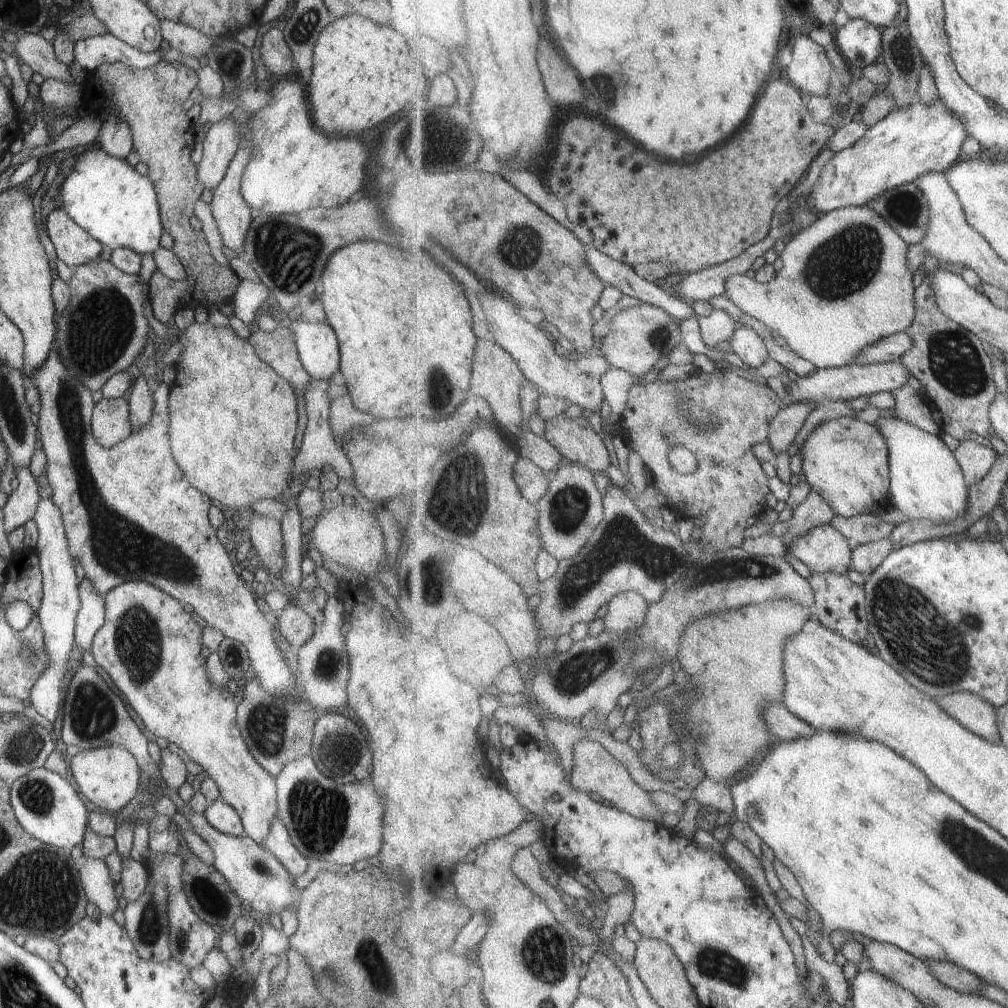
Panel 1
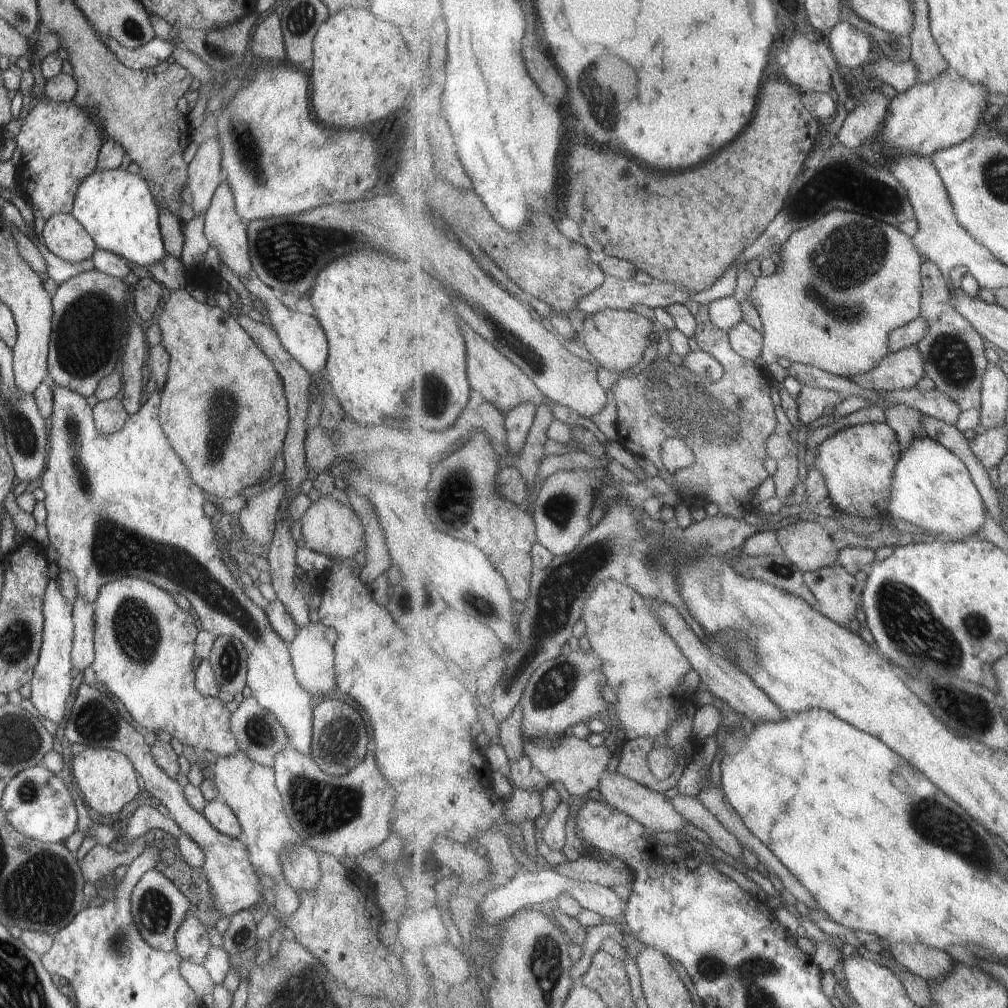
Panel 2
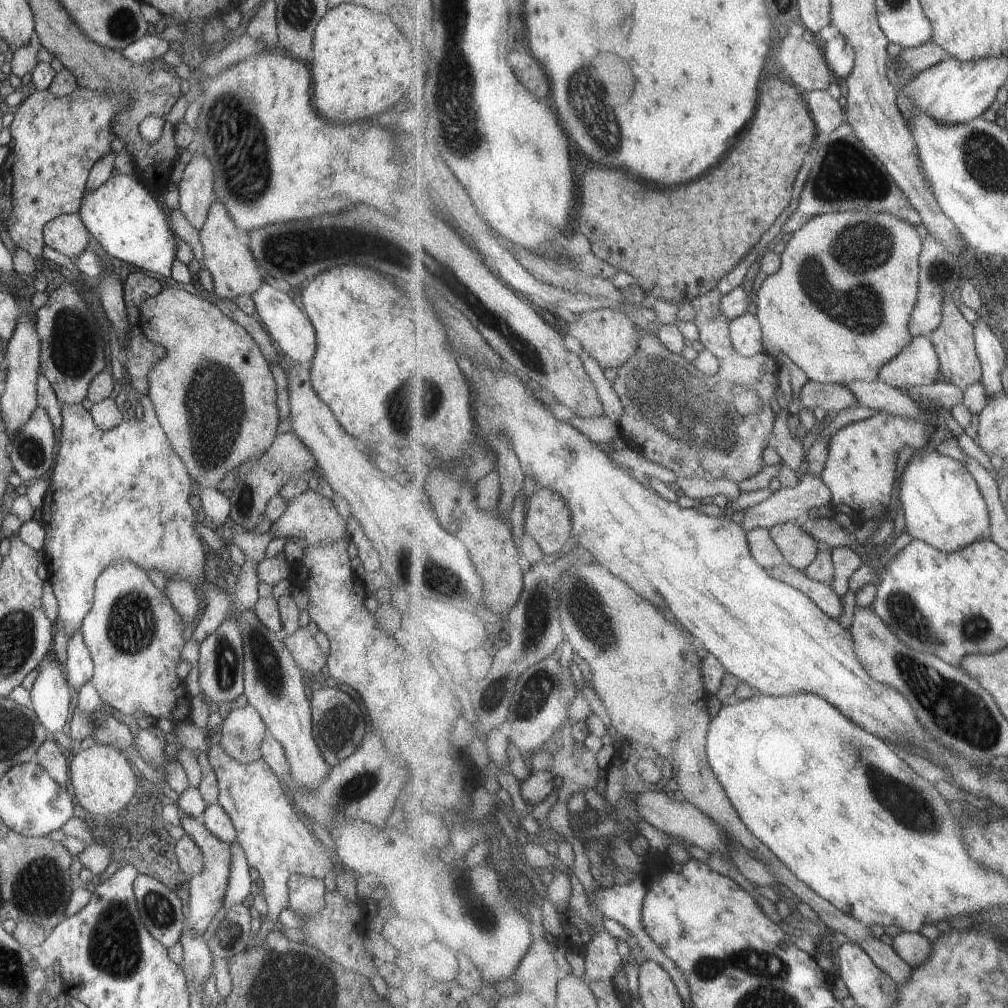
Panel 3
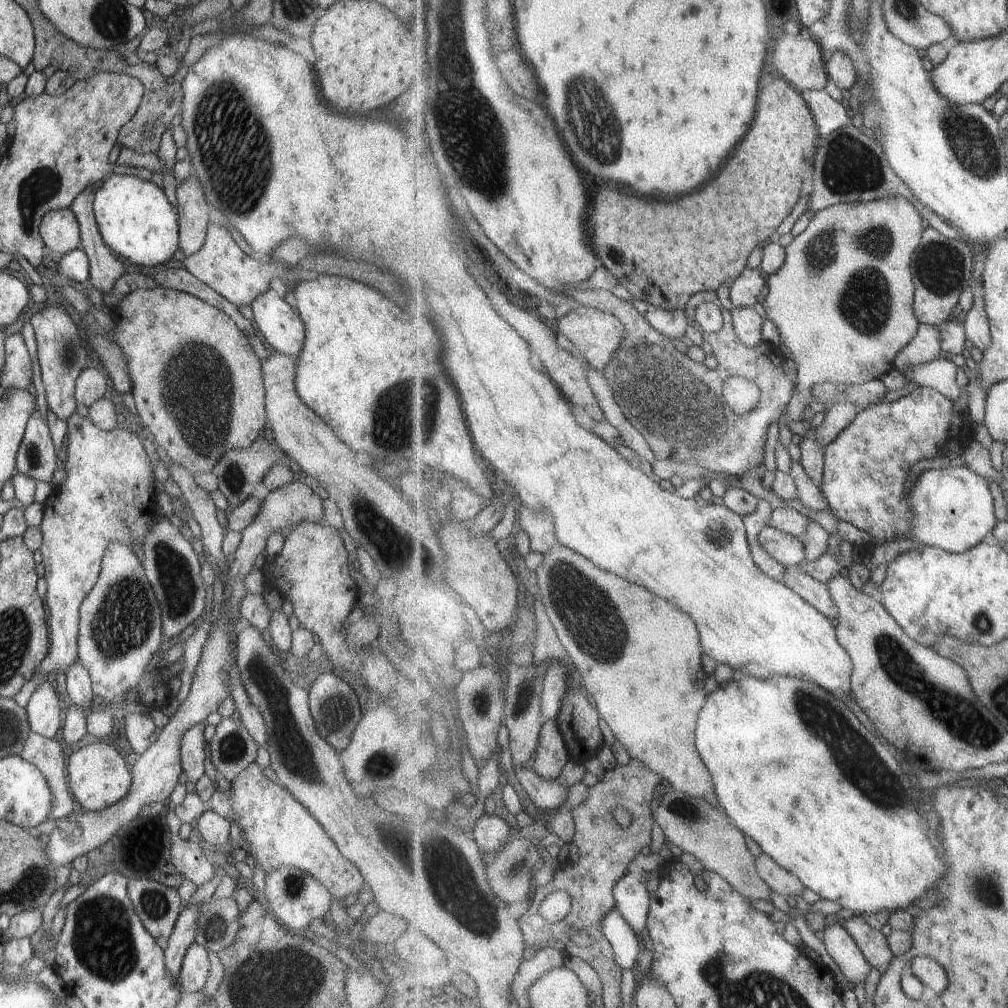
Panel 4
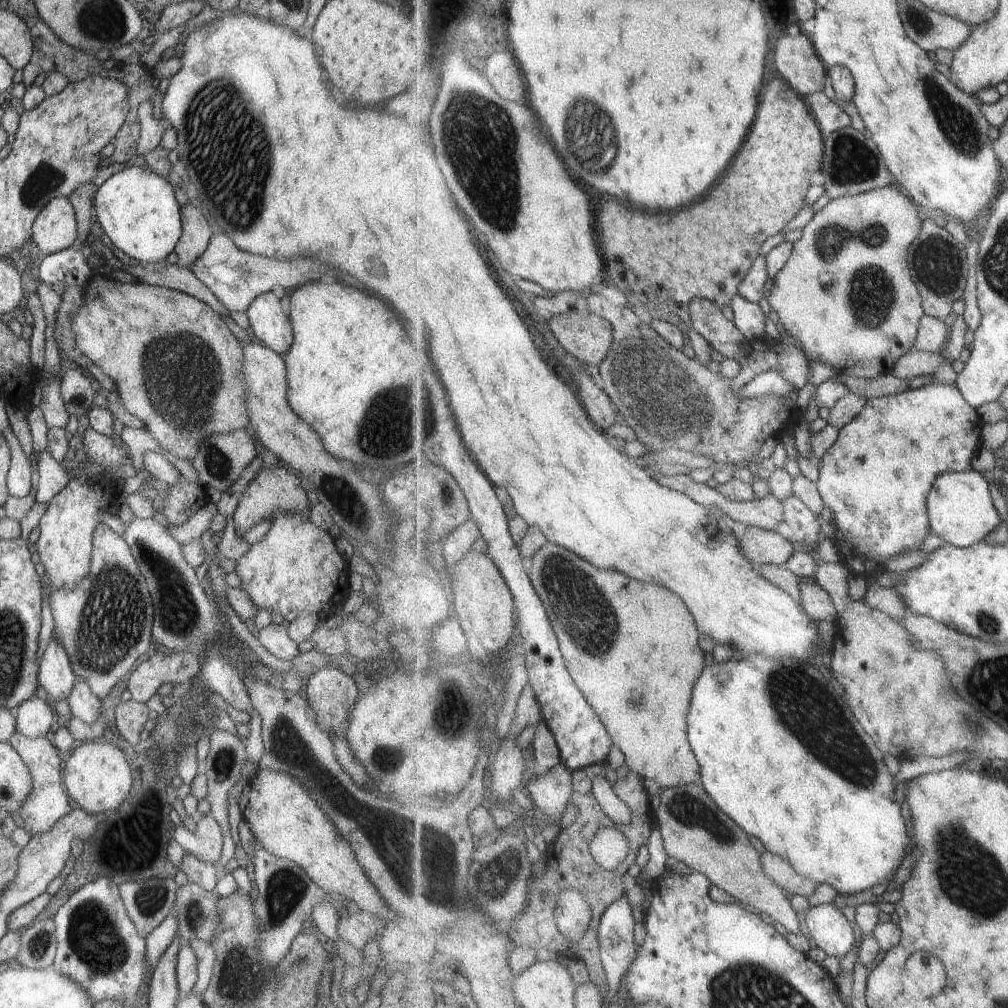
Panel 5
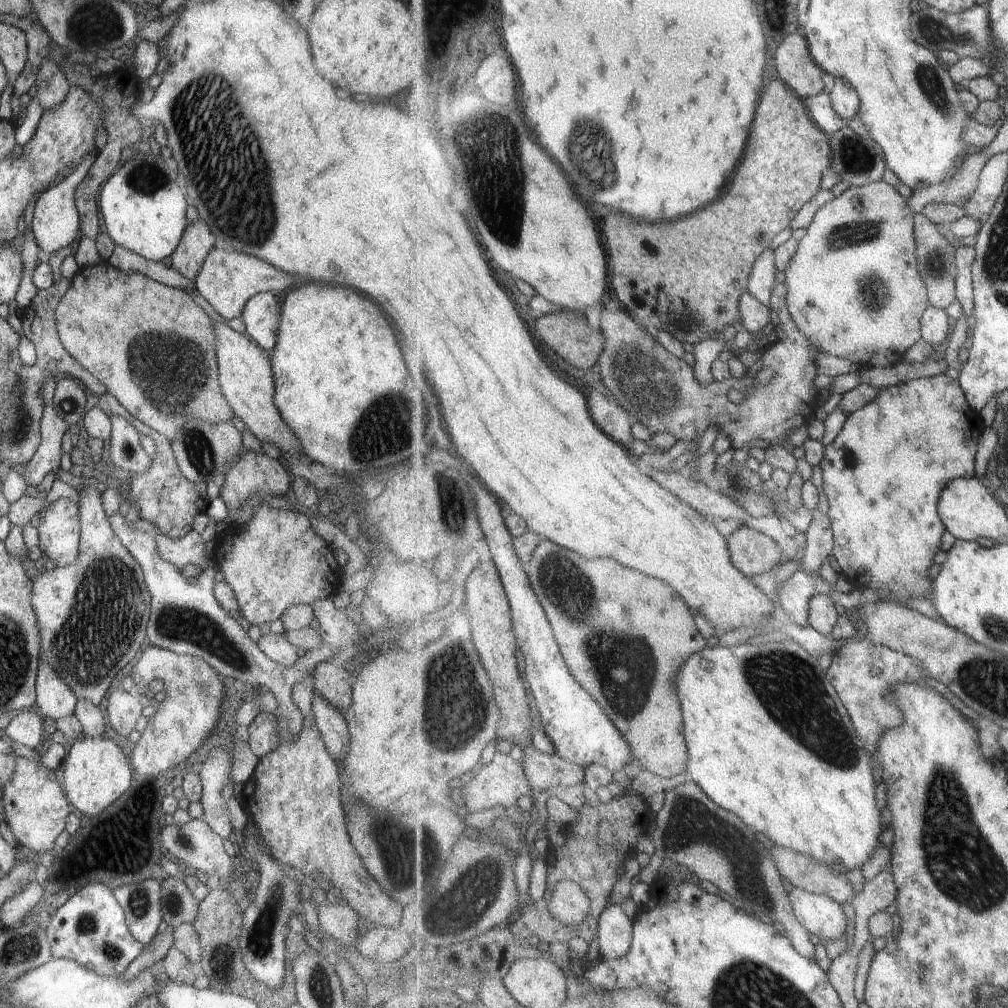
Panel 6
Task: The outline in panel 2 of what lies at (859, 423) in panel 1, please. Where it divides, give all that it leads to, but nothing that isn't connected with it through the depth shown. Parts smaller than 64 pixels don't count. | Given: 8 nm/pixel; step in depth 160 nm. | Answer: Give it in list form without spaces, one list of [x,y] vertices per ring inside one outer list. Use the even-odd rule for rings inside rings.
[[[884,422],[874,424],[847,425],[829,435],[816,450],[814,466],[823,473],[828,486],[829,507],[836,512],[850,515],[888,518],[890,514],[890,500],[893,492],[894,468],[902,454],[902,446],[897,433]]]

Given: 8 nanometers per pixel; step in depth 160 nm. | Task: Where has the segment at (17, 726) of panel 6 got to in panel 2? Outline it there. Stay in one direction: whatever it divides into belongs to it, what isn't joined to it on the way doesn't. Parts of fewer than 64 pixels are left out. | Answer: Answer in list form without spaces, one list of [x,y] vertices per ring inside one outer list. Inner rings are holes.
[[[56,577],[49,578],[42,598],[43,630],[40,652],[33,668],[31,697],[29,700],[41,718],[59,723],[64,715],[65,702],[71,690],[73,670],[70,664],[71,638],[73,624],[71,622],[71,608],[59,591]]]

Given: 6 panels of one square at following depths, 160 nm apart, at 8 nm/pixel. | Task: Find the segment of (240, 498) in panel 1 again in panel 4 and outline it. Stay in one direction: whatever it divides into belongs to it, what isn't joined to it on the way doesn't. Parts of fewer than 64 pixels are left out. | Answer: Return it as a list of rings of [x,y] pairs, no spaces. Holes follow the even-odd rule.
[[[159,286],[133,290],[111,310],[115,320],[111,336],[124,354],[136,413],[164,461],[177,463],[192,475],[209,473],[224,452],[251,446],[266,423],[261,361],[231,318],[193,295]]]

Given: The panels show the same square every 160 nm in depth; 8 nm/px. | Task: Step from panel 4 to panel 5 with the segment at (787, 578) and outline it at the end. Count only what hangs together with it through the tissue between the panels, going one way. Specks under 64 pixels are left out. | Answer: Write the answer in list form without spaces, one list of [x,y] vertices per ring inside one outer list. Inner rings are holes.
[[[816,581],[801,583],[801,606],[814,622],[836,622],[838,612],[833,597]]]

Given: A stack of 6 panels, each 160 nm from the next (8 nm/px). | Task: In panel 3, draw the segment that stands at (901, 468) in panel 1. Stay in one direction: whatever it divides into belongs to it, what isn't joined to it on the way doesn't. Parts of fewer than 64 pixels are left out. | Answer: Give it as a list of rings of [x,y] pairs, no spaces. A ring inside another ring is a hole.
[[[921,449],[901,474],[900,527],[913,540],[926,542],[944,553],[954,553],[990,538],[990,508],[976,478],[961,461],[936,450]]]

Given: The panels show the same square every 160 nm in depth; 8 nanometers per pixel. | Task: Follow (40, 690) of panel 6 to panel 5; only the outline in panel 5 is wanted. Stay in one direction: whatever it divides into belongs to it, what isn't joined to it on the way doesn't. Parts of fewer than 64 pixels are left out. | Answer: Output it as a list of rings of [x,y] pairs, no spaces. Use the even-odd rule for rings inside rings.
[[[51,636],[36,672],[36,682],[45,692],[52,705],[60,698],[67,698],[76,676],[72,673],[69,657],[63,646]]]

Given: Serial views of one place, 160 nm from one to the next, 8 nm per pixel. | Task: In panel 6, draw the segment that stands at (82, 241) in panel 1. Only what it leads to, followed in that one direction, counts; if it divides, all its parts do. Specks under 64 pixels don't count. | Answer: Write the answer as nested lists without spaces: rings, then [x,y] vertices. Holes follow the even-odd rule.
[[[91,149],[84,154],[75,170],[71,171],[64,179],[61,179],[56,185],[45,189],[34,202],[34,209],[31,215],[31,230],[36,239],[36,244],[40,249],[42,256],[46,257],[51,252],[59,250],[75,240],[78,228],[78,212],[74,205],[74,190],[85,176],[87,170],[95,160],[97,150]]]

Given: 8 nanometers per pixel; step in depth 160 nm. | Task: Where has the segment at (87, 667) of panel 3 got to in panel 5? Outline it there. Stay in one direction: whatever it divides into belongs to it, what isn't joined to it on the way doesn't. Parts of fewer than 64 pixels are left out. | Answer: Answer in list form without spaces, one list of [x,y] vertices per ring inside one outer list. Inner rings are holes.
[[[76,678],[66,699],[71,717],[77,717],[91,724],[100,716],[100,700],[91,692],[89,685],[83,679]]]

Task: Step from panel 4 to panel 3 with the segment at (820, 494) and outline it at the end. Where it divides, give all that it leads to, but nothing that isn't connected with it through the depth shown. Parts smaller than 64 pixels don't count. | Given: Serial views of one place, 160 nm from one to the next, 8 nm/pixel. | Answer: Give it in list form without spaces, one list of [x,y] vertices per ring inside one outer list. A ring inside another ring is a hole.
[[[783,408],[779,418],[779,426],[775,426],[775,439],[772,444],[777,449],[777,454],[781,458],[781,462],[789,465],[794,471],[799,470],[803,466],[803,459],[806,458],[803,452],[803,443],[793,438],[792,432],[788,425],[789,410]]]

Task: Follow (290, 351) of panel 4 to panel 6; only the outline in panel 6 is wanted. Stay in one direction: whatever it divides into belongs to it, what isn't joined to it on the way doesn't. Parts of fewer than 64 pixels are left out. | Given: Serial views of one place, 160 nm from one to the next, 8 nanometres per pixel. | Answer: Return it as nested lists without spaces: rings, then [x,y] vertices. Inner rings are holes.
[[[260,291],[244,304],[241,311],[245,330],[249,338],[263,350],[271,350],[276,343],[277,327],[280,323],[279,302],[272,291]]]

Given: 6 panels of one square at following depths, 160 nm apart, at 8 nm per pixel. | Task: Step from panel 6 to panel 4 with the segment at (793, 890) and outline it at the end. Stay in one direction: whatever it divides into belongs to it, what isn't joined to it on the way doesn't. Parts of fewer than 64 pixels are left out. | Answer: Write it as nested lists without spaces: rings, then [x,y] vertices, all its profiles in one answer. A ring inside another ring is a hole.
[[[830,925],[823,934],[822,942],[844,978],[853,987],[863,984],[869,978],[872,966],[849,931],[845,926]]]

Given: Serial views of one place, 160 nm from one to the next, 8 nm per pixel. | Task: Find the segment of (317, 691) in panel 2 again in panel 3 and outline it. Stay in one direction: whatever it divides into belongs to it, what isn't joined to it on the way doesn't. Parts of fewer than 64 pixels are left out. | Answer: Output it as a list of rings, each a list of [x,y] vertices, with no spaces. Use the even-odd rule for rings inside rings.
[[[297,627],[290,635],[282,636],[281,640],[307,680],[318,680],[319,670],[326,664],[326,656],[315,643],[307,627]]]

